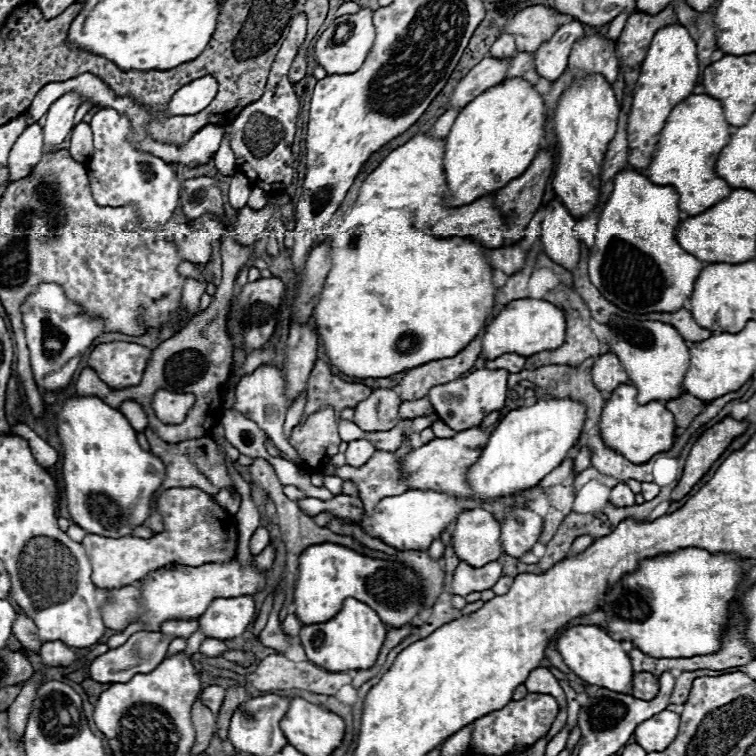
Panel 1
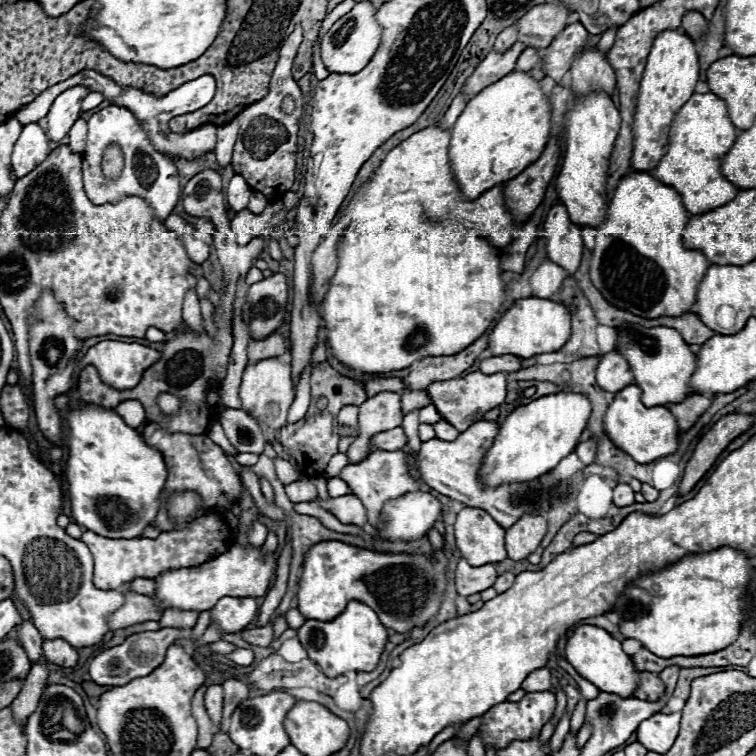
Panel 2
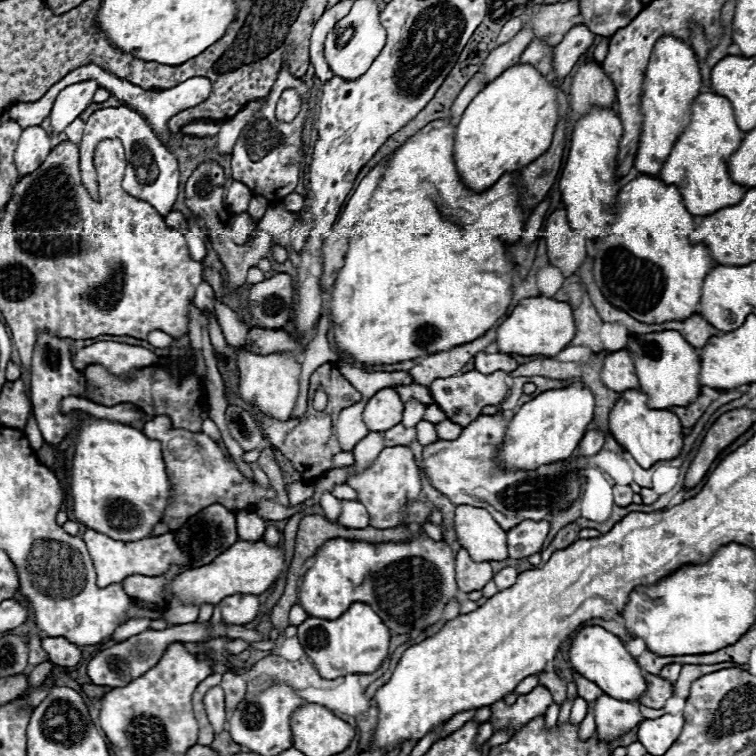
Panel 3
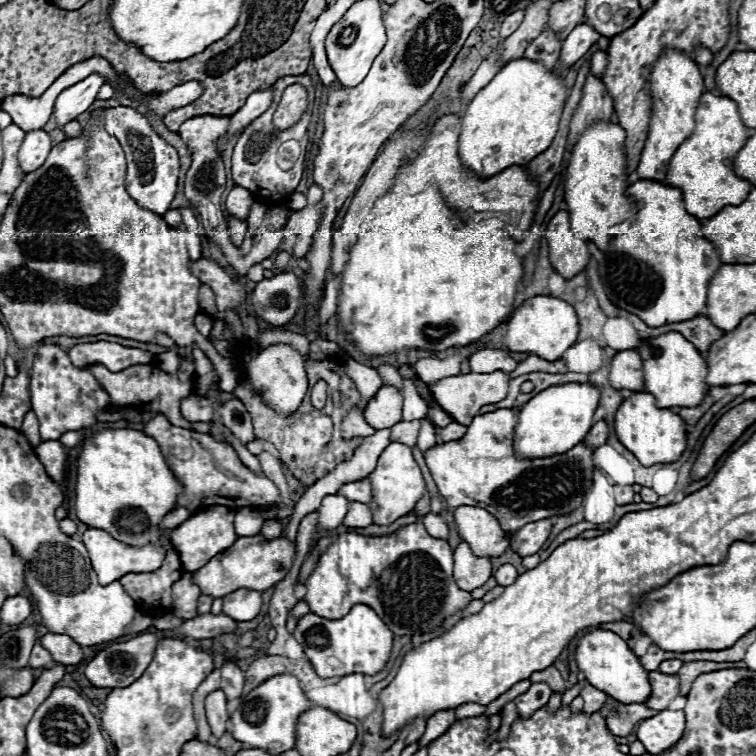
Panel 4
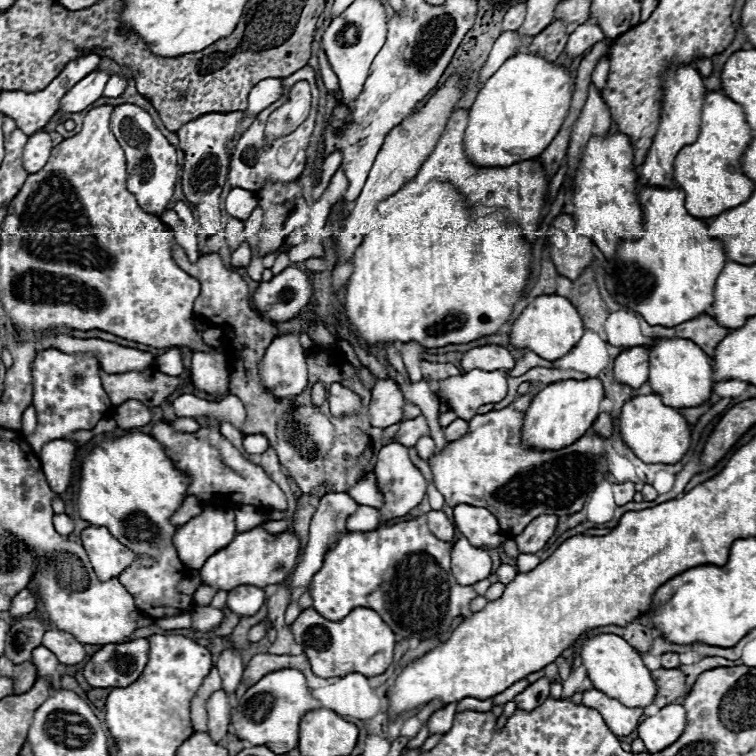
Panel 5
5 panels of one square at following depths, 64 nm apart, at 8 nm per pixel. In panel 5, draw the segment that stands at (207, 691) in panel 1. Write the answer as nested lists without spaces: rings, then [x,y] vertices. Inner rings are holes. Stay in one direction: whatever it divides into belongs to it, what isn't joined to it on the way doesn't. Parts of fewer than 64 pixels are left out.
[[[218,690],[208,698],[208,734],[214,742],[220,742],[228,734],[230,704],[228,692]]]

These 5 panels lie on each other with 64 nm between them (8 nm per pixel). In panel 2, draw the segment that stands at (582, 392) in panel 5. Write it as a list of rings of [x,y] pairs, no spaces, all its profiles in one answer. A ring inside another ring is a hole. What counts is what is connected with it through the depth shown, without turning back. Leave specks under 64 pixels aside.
[[[556,392],[532,400],[530,404],[512,410],[500,426],[492,448],[480,468],[480,478],[488,486],[504,482],[534,480],[552,470],[562,458],[574,452],[590,418],[590,398],[578,392]]]

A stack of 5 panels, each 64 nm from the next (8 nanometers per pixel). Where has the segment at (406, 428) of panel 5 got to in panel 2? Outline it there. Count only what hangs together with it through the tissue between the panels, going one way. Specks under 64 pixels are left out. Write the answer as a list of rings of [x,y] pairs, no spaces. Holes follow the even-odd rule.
[[[398,426],[398,428],[392,428],[392,430],[386,430],[386,432],[380,432],[380,434],[374,434],[374,442],[380,450],[400,450],[406,446],[408,442],[408,436],[404,434],[404,430]]]

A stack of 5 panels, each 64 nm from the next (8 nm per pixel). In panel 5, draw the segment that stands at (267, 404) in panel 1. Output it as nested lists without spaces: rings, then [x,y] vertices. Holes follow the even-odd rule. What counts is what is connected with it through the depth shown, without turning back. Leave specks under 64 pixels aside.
[[[288,332],[274,338],[260,366],[262,382],[276,398],[294,398],[304,392],[308,374],[306,350],[300,346],[300,332]]]

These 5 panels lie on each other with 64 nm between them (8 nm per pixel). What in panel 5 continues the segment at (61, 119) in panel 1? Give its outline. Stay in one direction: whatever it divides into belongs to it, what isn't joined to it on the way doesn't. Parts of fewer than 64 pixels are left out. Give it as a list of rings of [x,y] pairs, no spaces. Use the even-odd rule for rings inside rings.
[[[96,70],[90,72],[86,78],[82,78],[82,82],[78,82],[60,102],[60,112],[68,114],[68,112],[80,112],[84,108],[88,108],[92,102],[96,102],[102,92],[106,82],[110,80],[110,72],[106,70]]]

